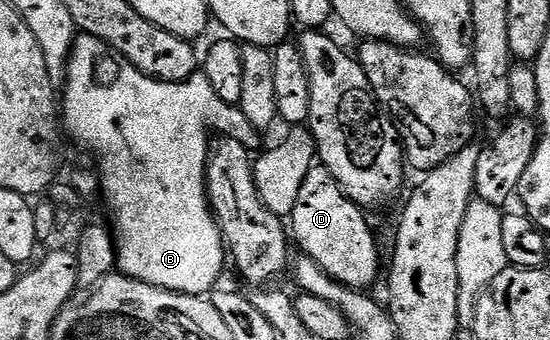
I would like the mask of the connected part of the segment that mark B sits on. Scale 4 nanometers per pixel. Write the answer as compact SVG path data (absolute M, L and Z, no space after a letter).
M82 33L74 38L70 59L66 63L65 89L66 94L63 97L61 94L60 97L60 121L64 126L65 136L67 133L76 144L83 145L94 156L94 161L98 164L96 176L100 186L100 197L106 200L106 205L110 208L111 215L114 216L112 236L116 246L117 268L127 277L155 285L161 289L167 289L173 293L209 294L219 284L218 276L222 273L222 264L227 264L228 250L222 239L222 230L218 228L218 219L211 210L210 198L206 196L206 158L208 156L206 132L209 129L215 129L213 131L215 134L231 137L233 141L251 151L263 148L263 134L252 123L248 123L248 115L244 115L244 111L239 106L224 103L224 99L220 99L220 95L216 95L216 91L212 91L212 83L208 83L208 79L202 72L199 71L187 81L180 83L157 81L140 71L136 71L136 67L132 67L132 63L119 57L108 43L104 43L87 33Z

